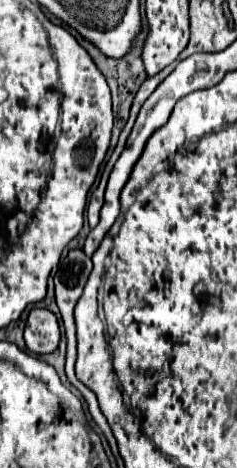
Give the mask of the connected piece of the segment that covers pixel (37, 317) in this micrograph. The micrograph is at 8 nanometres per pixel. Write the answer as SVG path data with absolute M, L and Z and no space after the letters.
M32 309L24 329L26 347L36 355L54 353L60 343L60 327L58 319L48 309Z

